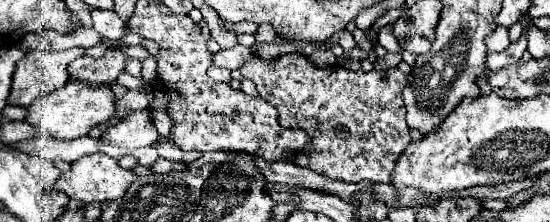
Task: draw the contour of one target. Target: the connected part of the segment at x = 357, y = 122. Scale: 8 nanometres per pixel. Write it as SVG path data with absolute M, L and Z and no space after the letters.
M287 53L287 55L281 55L273 61L263 61L259 57L251 57L243 67L241 67L241 73L243 77L251 79L259 91L259 97L265 99L267 103L271 103L277 113L279 113L279 123L283 127L289 127L289 129L303 129L307 131L307 135L311 137L311 143L299 151L293 161L299 165L299 167L309 167L311 171L317 171L321 175L327 175L331 179L337 179L337 181L347 181L347 183L361 183L361 181L371 181L371 183L391 183L391 171L394 170L395 161L399 159L399 155L407 149L407 145L411 143L411 135L409 135L409 127L405 123L405 103L403 103L403 89L407 87L407 75L403 71L399 71L397 67L393 69L383 69L383 71L369 71L365 73L363 69L359 71L351 71L351 69L345 69L345 67L339 67L339 65L331 65L331 67L323 67L323 69L317 69L305 55L301 53Z

